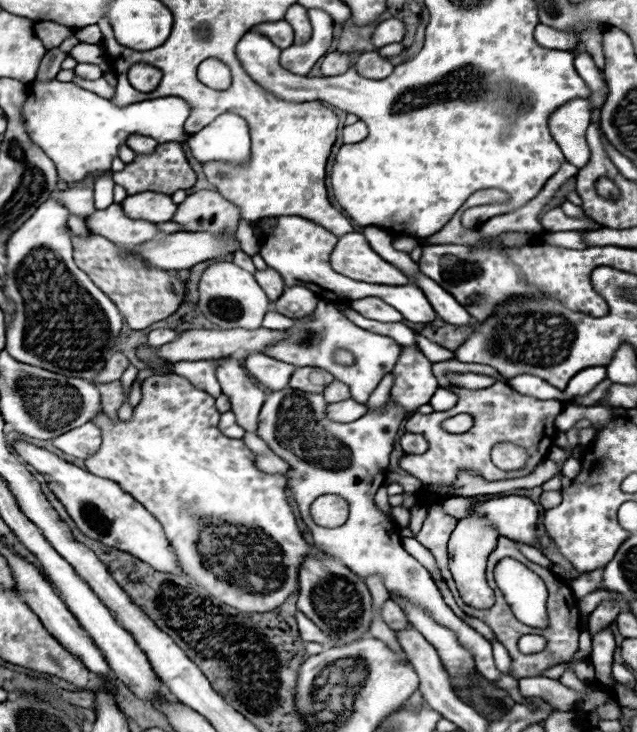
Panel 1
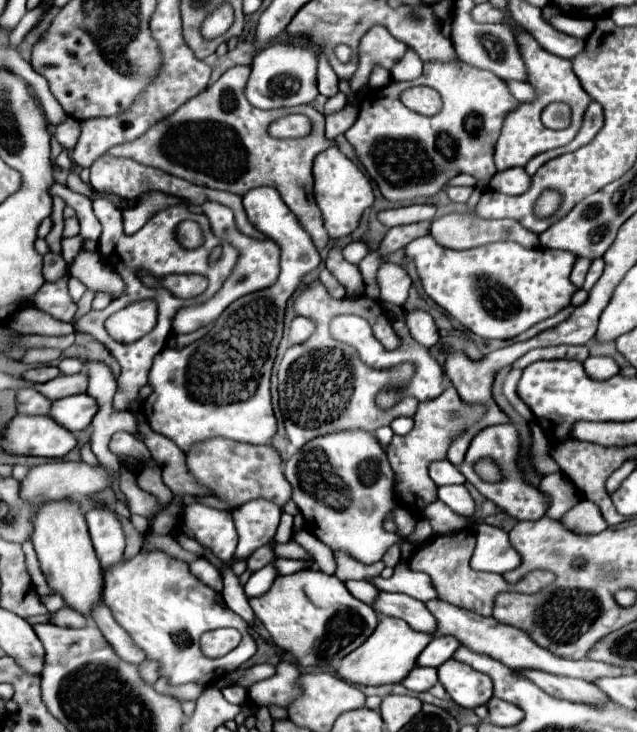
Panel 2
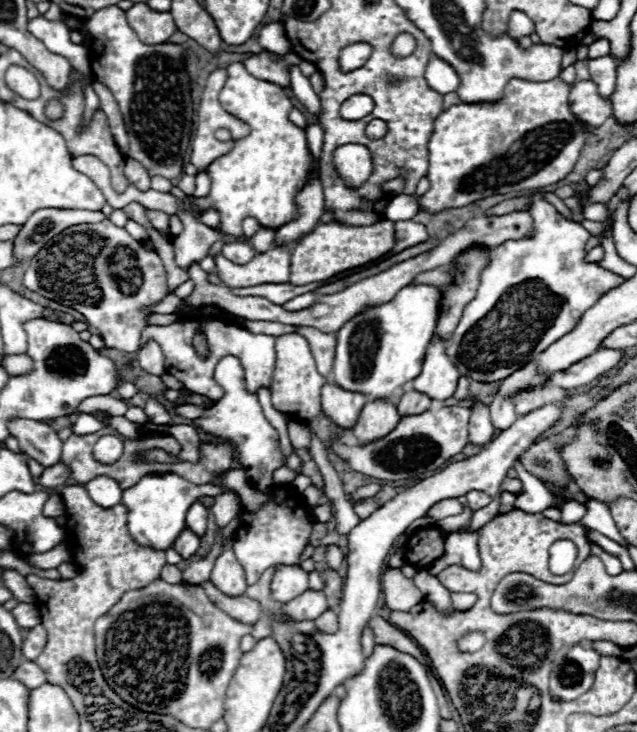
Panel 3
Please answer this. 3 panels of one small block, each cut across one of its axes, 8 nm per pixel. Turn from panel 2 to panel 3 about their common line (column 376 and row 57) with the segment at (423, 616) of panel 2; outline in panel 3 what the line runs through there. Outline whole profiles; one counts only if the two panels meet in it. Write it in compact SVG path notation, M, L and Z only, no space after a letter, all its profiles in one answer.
M602 56L588 60L590 80L598 82L598 90L604 98L610 98L616 84L616 60L612 56Z

